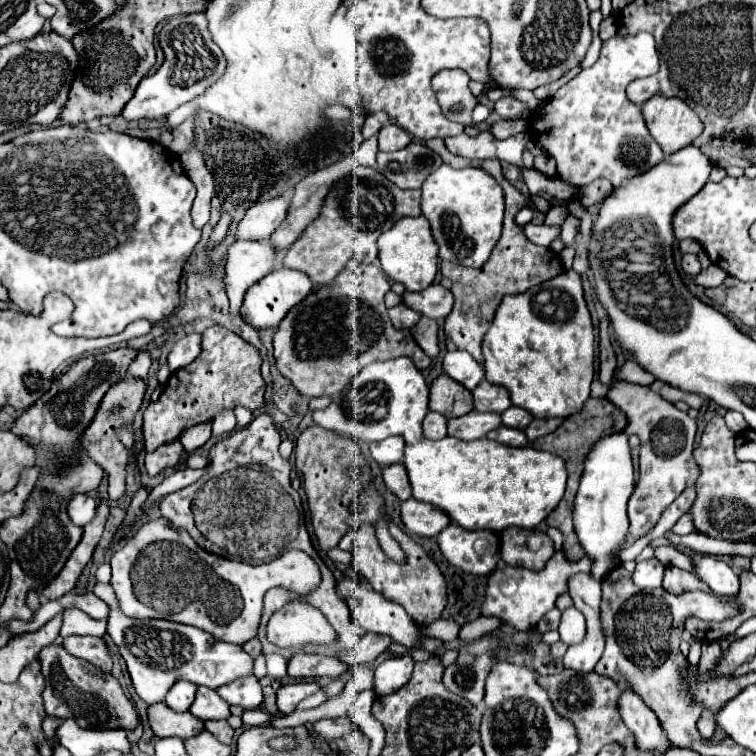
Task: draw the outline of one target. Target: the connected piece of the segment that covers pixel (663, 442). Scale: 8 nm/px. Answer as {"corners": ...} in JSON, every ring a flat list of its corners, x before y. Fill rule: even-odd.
{"corners":[[613,382,607,392,609,402,627,414,627,434,637,434,641,438,639,454,639,482,629,498,629,534,633,538,645,536,663,510,689,486,695,484,699,468,693,460,693,442,697,424,687,416,687,412,677,410,673,404,651,392,647,386,635,386,627,382]]}

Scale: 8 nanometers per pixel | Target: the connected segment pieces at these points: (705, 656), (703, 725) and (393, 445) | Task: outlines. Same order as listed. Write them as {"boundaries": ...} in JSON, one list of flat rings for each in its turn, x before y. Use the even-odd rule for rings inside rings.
{"boundaries":[[[705,644,703,646,703,654,701,654,699,668,709,668,709,664,715,664,717,662,717,656,721,656,719,644]],[[701,717,697,723,697,728,699,730,699,734,701,734,705,740,708,740,712,737,715,731,716,722,714,719,706,719]],[[393,436,393,438,385,438,381,442,373,442,369,446,371,456,375,458,375,462,379,462,381,466,389,466,395,462,403,460,403,448,405,448,405,440,401,440,401,436]]]}

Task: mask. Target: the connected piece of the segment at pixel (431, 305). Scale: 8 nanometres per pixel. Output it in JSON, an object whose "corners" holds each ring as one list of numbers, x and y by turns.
{"corners":[[431,284,423,292,405,292,403,302,409,304,409,308,417,310,419,314,439,320,449,316,453,308,453,294,441,284]]}

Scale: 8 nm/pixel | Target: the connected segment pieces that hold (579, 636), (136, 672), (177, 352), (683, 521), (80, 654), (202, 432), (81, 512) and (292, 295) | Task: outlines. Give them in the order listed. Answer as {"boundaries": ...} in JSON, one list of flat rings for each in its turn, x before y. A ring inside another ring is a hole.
{"boundaries":[[[574,606,563,612,563,620,560,620,559,634,561,634,561,642,565,642,567,646,579,644,583,642,587,632,587,624,583,614]],[[95,584,93,594,107,602,109,606,109,626,107,632,119,648,123,656,129,676,133,680,133,688,141,700,147,704,163,702,167,690,177,680,189,680,197,686,207,686,217,690,223,684,233,682,235,678,249,676,253,672,253,658,241,648,229,642,221,642,213,638,209,632,199,630,195,626,177,624,169,620,135,620,123,614,119,608,117,596,109,584]],[[191,332,191,334,183,336,181,340,177,340,167,358,171,372,191,364,199,356,199,352,201,352,201,334,199,332]],[[689,514,683,515,671,529,672,532,679,535,687,535,693,530,694,524,692,517]],[[67,636,63,646,65,646,65,650,69,650,69,654,95,664,101,670,111,670,111,658,107,654,103,638,95,638,95,636]],[[203,422,203,424,197,424,197,426,187,428,187,430,181,434,179,442,183,444,183,448,185,448,187,452,193,452,193,450,197,450,199,446,203,446,209,438,211,438,211,422]],[[75,494,67,508,71,522,77,526,85,526,87,522,91,522,95,516,95,510,97,510,97,502,87,494]],[[279,268,269,272,265,278,261,278,257,284,253,284,247,292,245,292,245,300,243,300,243,308,241,308,241,316,247,324,255,326,255,328,277,328,279,320,285,318,285,314,299,304,309,292,313,290,313,282,309,280,307,274,299,272,299,270,291,270,291,268]]]}

